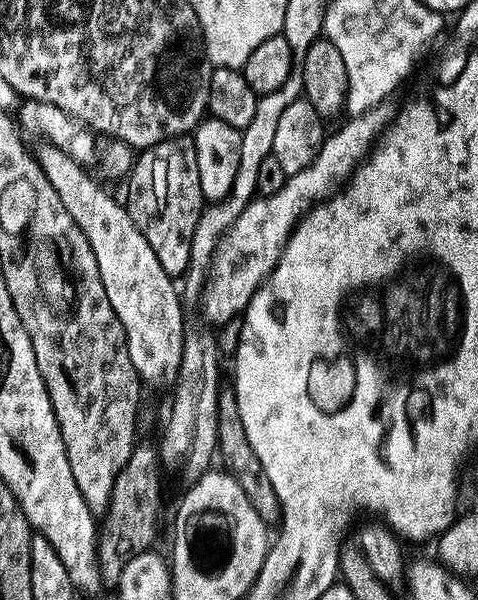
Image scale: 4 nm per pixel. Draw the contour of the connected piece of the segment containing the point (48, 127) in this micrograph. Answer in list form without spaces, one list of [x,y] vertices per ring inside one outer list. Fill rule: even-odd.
[[[23,100],[17,109],[17,123],[24,133],[33,132],[43,136],[39,138],[44,138],[53,146],[57,146],[57,150],[69,154],[69,158],[73,158],[73,162],[84,166],[99,163],[100,173],[98,172],[98,175],[104,181],[126,181],[131,174],[131,167],[135,165],[136,149],[130,148],[123,140],[111,140],[99,152],[100,137],[97,133],[85,122],[81,122],[81,118],[61,110],[61,106],[53,106],[53,102]]]

